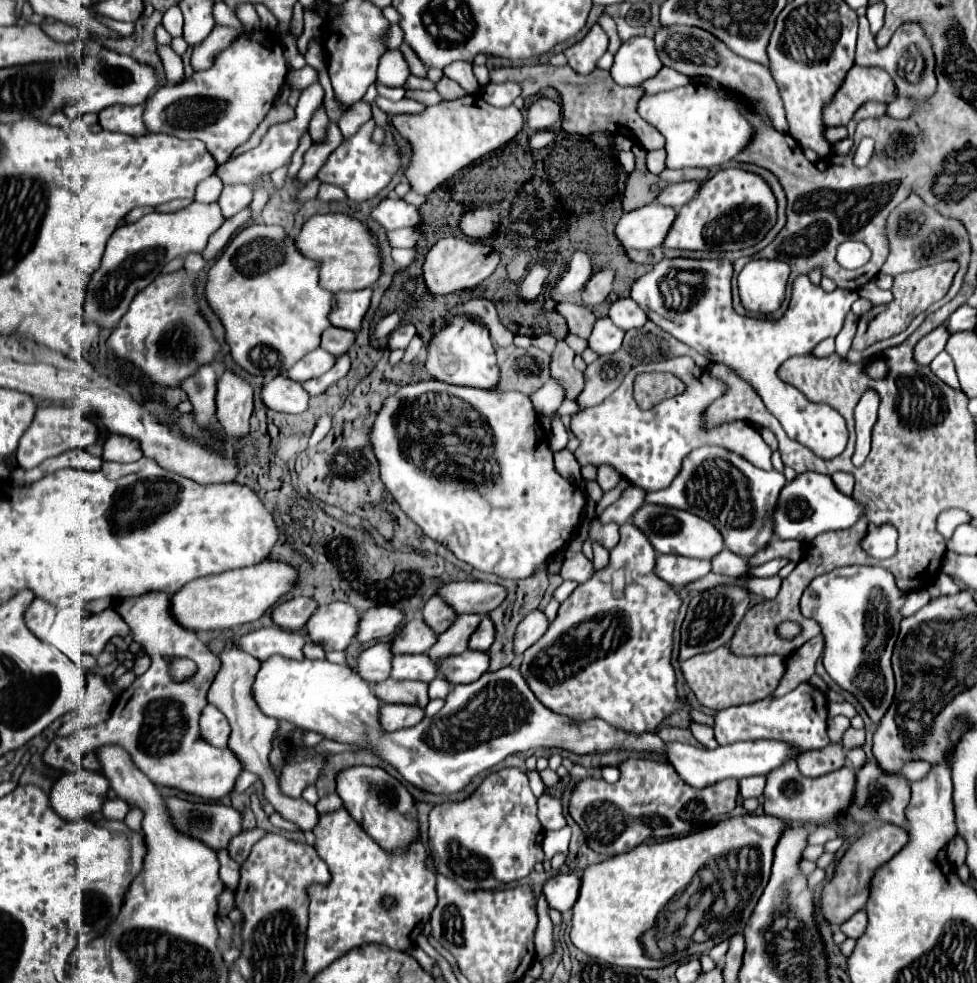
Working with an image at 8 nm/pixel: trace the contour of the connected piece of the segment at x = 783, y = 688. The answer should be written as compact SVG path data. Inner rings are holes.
M814 637L812 641L804 643L798 651L794 651L788 659L786 659L786 673L780 681L780 685L776 687L776 691L772 693L772 697L782 697L786 693L790 693L792 689L796 689L800 683L808 681L814 675L814 665L818 661L818 657L822 655L824 649L824 637Z

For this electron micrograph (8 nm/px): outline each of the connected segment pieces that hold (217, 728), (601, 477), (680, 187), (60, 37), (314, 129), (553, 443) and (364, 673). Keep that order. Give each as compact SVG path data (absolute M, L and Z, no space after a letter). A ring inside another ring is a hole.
M206 705L200 715L200 737L208 741L212 747L226 749L230 739L230 723L214 705Z
M600 467L596 481L598 481L598 485L600 485L604 491L610 491L610 489L618 487L618 483L622 481L622 477L620 477L616 471L612 471L610 467Z
M684 181L684 183L674 183L674 185L664 187L664 189L658 193L656 201L658 201L660 205L672 207L672 209L680 209L680 205L688 203L688 199L692 199L692 197L696 195L696 189L698 189L698 187L700 187L700 183L688 183L688 181Z
M56 21L56 23L52 23L52 25L40 25L42 27L42 31L48 35L48 37L52 37L54 41L74 41L76 37L78 37L78 29L76 27L70 27L70 25L64 25L64 23L60 23L60 21Z
M320 107L320 111L316 113L316 117L310 121L310 137L312 137L312 143L318 143L324 139L326 131L328 131L328 117L326 117L326 111L324 107Z
M552 427L552 437L550 437L550 449L553 453L562 450L568 443L568 433L564 427Z
M380 641L360 653L356 659L354 671L368 683L376 685L388 679L388 665L392 661L392 651L390 651L390 641Z

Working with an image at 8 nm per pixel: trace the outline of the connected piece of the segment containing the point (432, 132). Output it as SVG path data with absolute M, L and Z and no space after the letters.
M474 93L466 95L464 99L444 101L426 107L422 113L416 115L394 115L392 125L410 143L412 149L410 163L404 169L404 177L416 193L428 195L440 183L456 175L458 169L464 169L472 161L512 141L522 129L524 117L516 107L492 107L480 95Z

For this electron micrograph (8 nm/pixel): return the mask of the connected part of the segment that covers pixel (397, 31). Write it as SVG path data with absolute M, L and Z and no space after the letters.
M390 25L390 29L388 29L388 35L386 35L386 45L388 45L388 49L398 49L400 45L402 45L402 41L404 41L404 35L402 35L404 31L398 27L398 25Z

